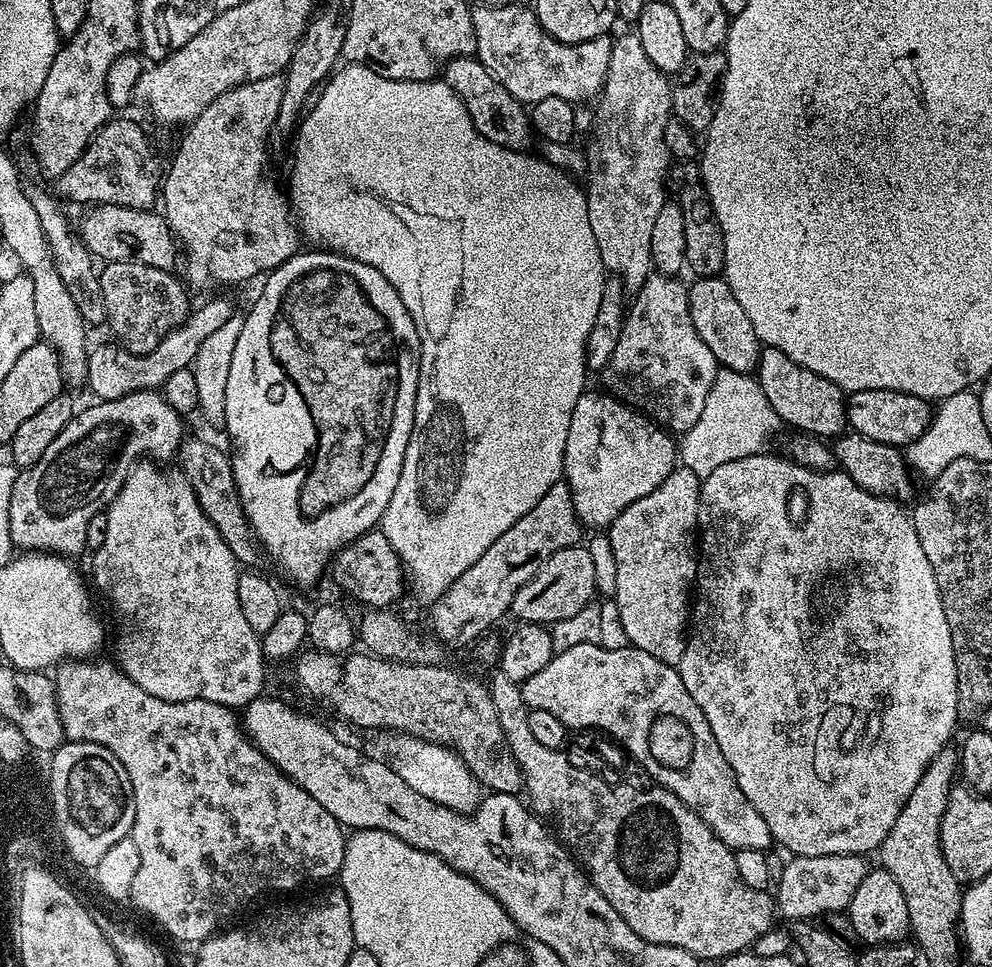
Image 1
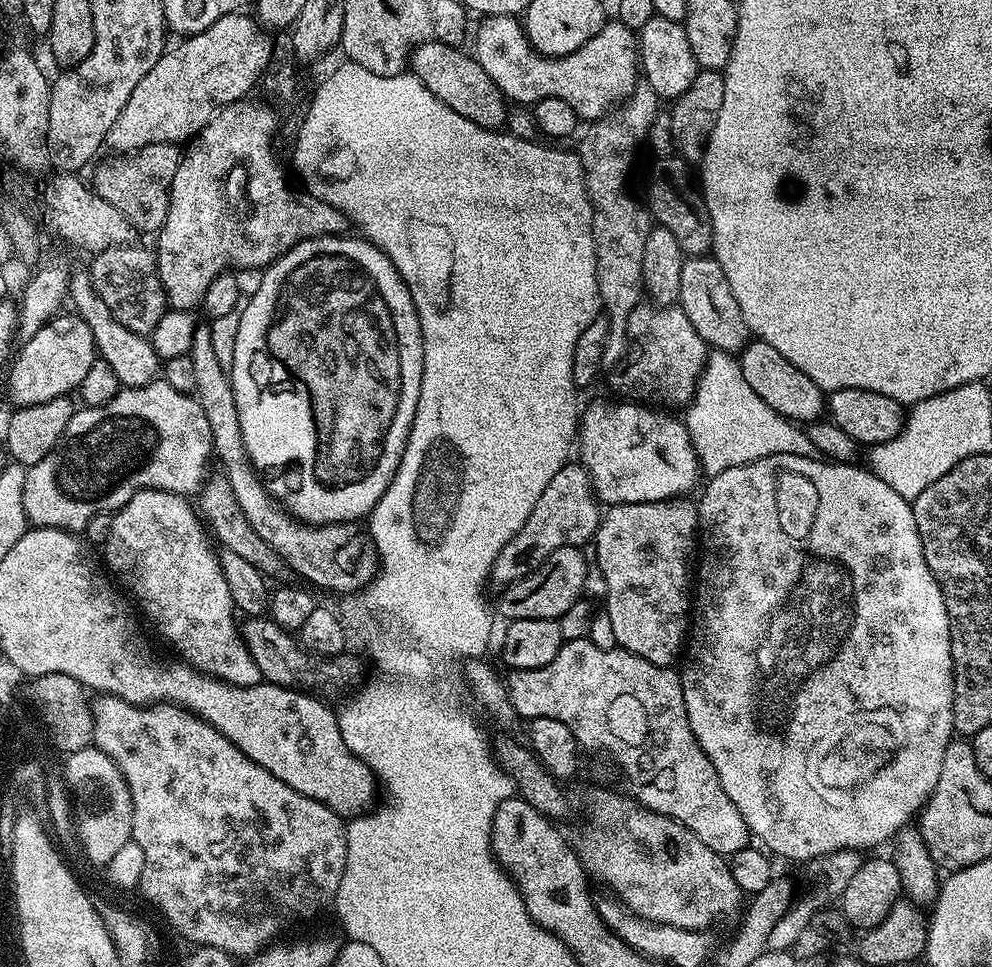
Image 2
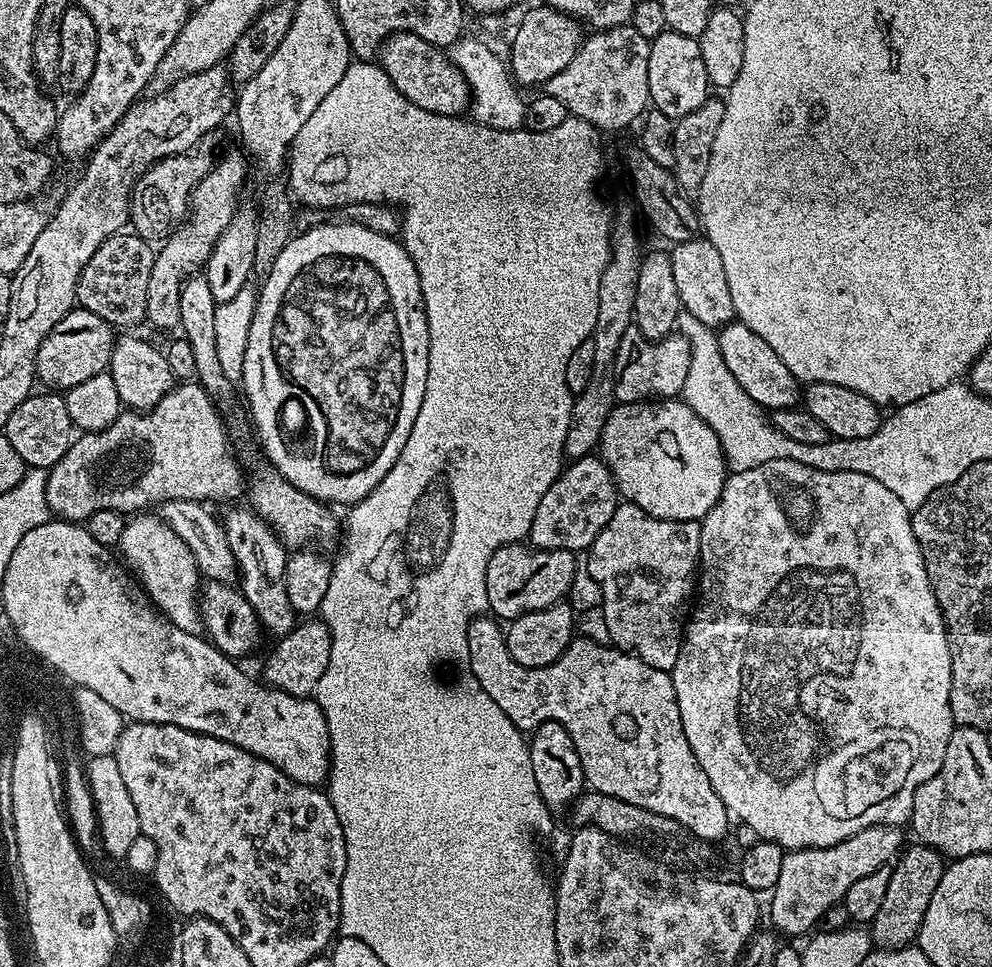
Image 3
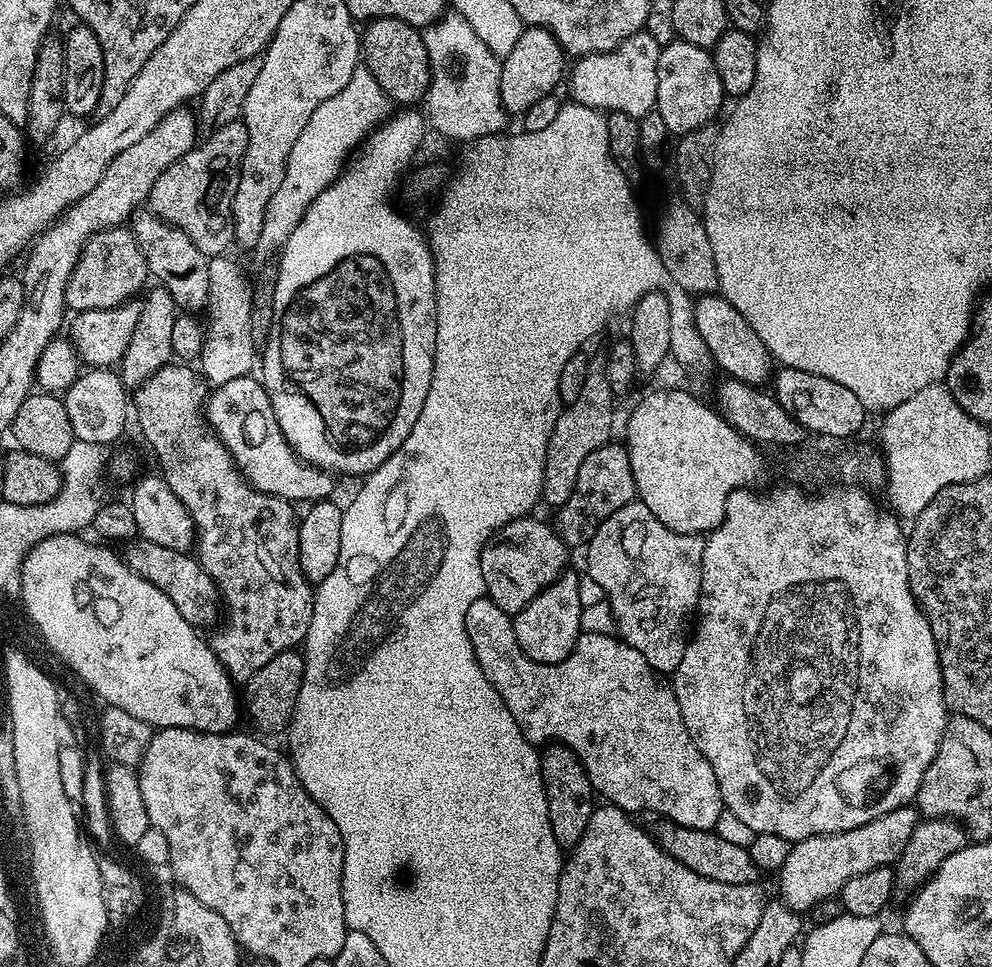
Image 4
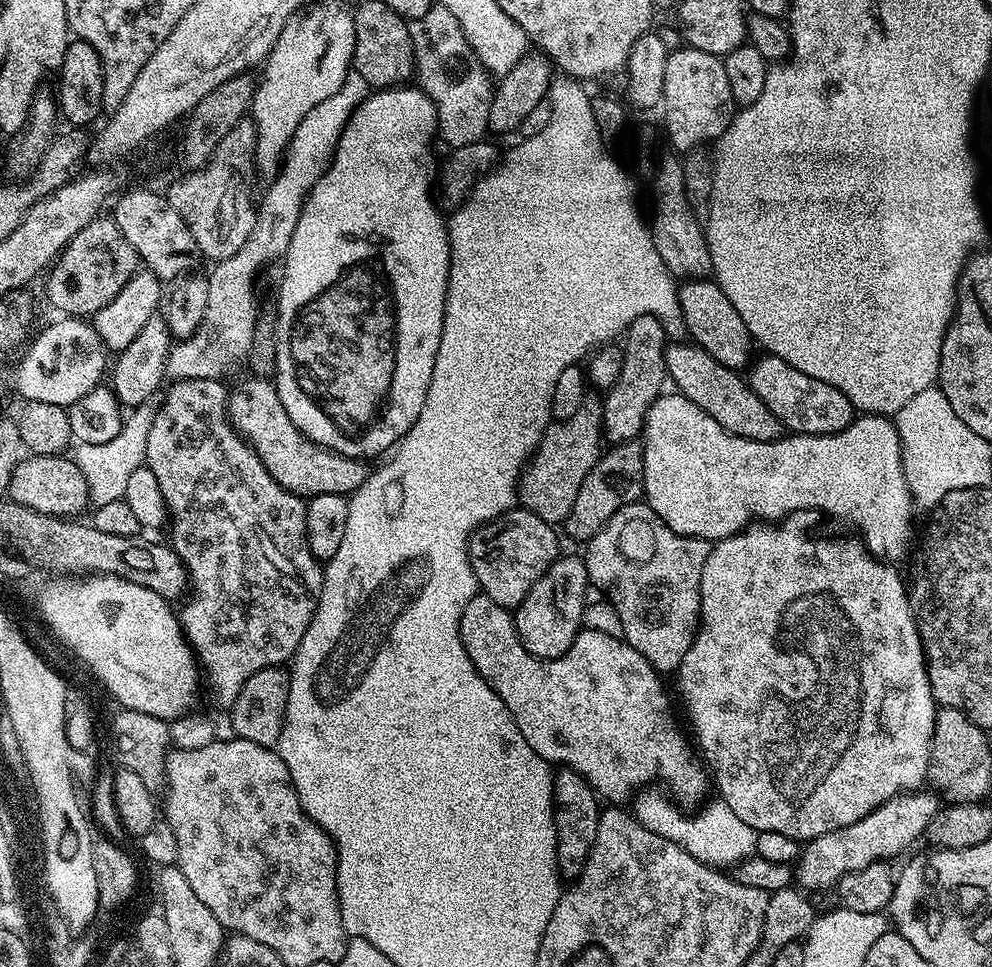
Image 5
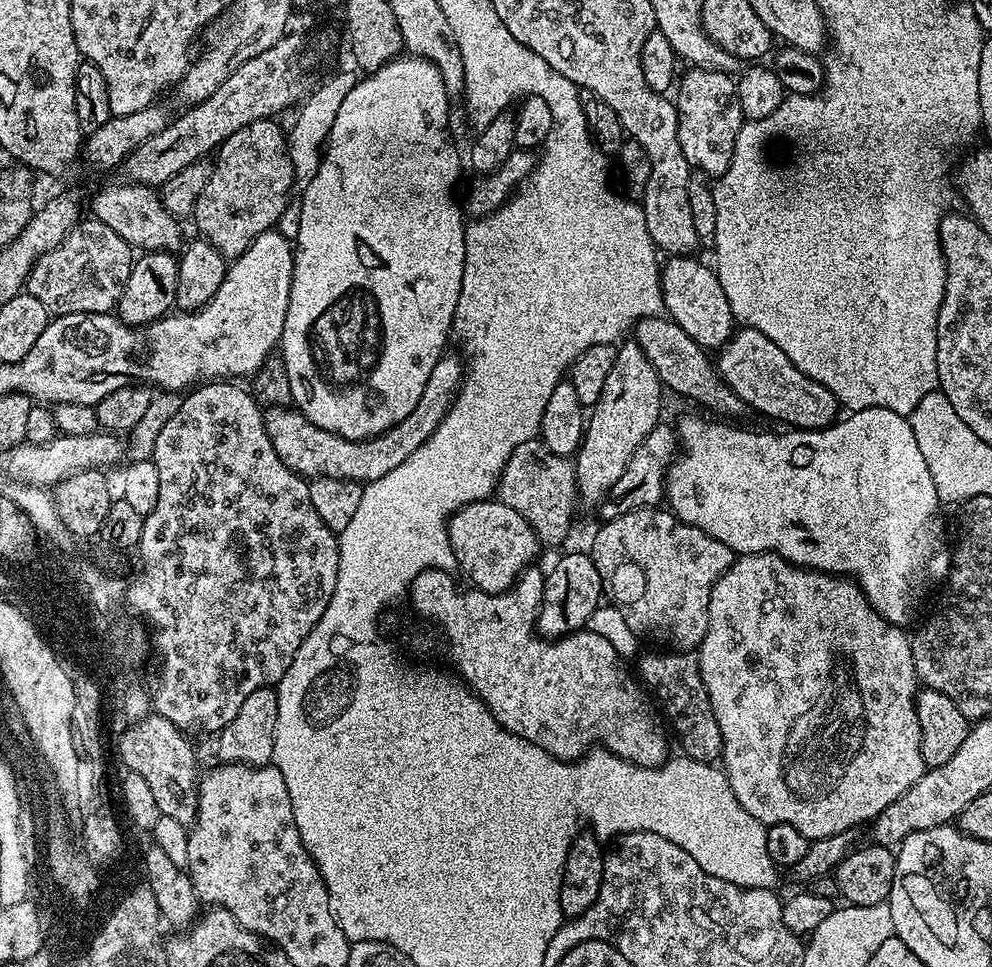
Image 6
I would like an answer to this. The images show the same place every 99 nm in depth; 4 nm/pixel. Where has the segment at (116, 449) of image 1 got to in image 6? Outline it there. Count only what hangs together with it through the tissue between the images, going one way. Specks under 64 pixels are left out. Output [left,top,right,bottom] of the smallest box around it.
[264,354,462,484]

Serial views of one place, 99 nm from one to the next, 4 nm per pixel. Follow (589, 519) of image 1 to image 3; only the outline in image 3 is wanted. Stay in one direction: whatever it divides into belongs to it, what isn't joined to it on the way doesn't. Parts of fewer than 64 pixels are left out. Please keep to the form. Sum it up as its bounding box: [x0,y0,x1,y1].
[598,398,726,522]

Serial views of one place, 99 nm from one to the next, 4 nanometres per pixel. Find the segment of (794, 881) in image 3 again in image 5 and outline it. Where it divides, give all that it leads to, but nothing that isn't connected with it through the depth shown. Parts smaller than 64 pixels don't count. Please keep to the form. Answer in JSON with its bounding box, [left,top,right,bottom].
[794,791,938,894]

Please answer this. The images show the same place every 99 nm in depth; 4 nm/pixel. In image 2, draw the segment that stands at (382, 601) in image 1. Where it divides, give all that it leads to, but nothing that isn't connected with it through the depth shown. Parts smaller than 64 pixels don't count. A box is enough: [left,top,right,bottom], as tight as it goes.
[190,325,381,592]

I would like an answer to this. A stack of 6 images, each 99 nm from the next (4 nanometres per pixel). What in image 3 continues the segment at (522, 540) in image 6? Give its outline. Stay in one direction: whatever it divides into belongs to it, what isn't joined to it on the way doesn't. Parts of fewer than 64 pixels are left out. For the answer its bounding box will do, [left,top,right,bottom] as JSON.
[486,542,577,622]

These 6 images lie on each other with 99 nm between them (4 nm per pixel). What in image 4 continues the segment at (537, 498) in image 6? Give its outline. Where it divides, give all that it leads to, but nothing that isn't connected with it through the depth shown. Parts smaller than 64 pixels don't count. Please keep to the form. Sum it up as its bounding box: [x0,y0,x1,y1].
[543,359,614,506]

